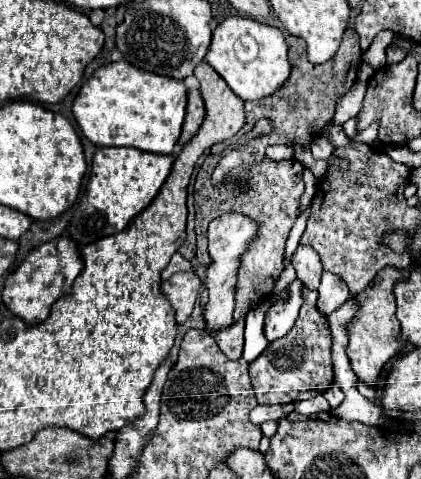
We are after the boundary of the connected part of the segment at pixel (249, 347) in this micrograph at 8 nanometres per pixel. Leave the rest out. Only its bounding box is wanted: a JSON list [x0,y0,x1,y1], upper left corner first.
[242,301,270,363]

